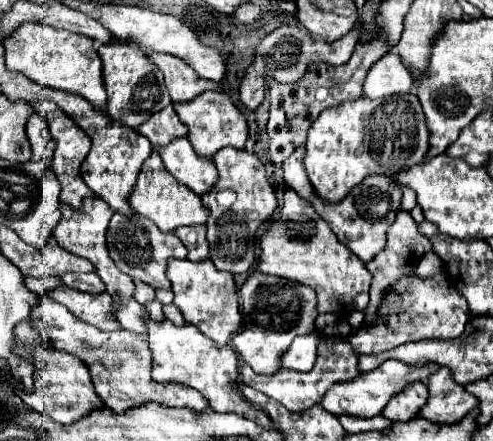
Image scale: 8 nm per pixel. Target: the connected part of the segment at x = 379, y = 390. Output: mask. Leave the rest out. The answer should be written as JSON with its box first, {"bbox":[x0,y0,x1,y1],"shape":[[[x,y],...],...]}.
{"bbox":[320,360,438,418],"shape":[[[386,360],[376,370],[360,374],[352,382],[340,382],[340,386],[332,386],[332,390],[328,390],[328,394],[324,394],[324,398],[320,400],[320,406],[334,416],[348,414],[348,416],[356,416],[356,418],[372,418],[372,416],[378,416],[384,410],[384,406],[388,404],[388,400],[394,394],[404,390],[410,382],[416,382],[416,380],[426,382],[428,376],[434,370],[438,370],[438,366],[432,366],[432,364],[428,364],[428,366],[406,366],[400,360]]]}

